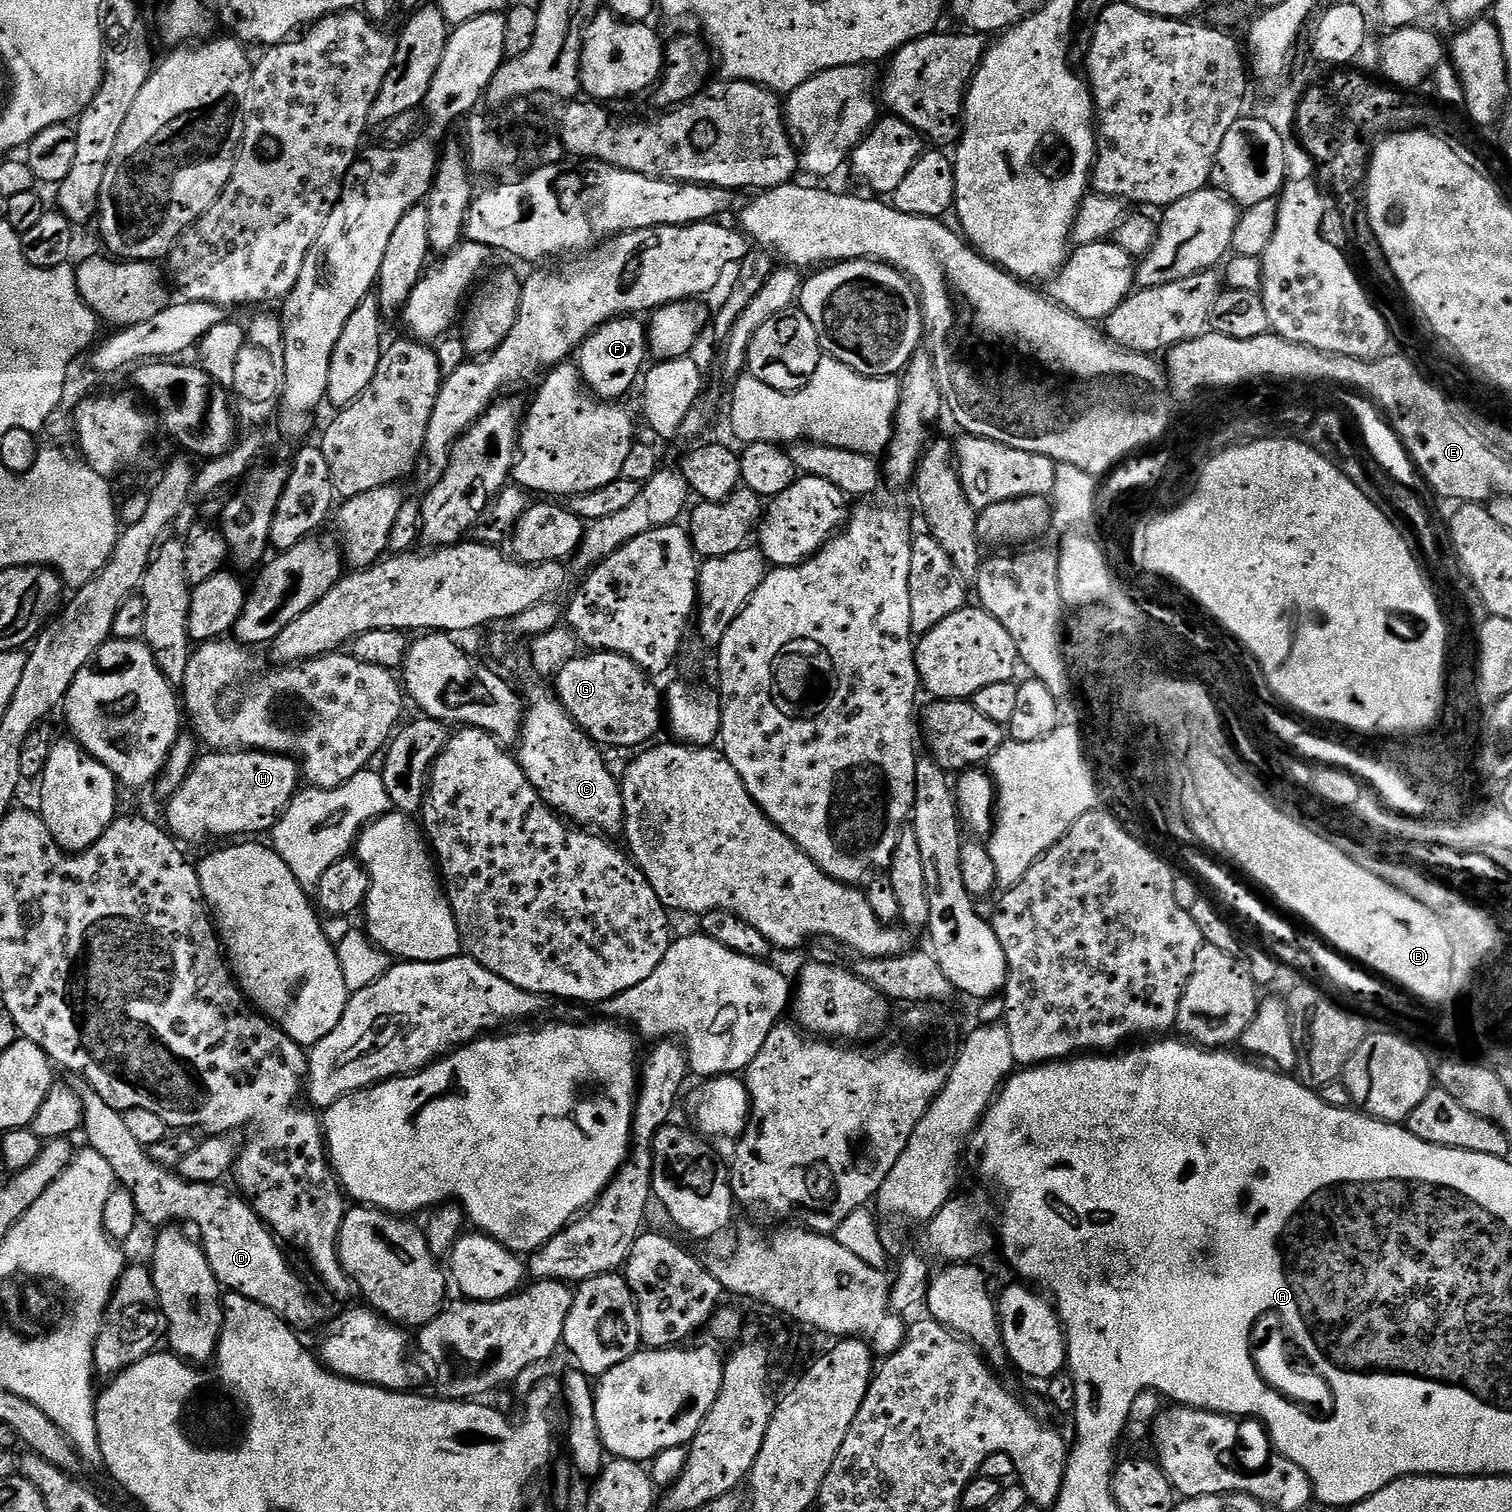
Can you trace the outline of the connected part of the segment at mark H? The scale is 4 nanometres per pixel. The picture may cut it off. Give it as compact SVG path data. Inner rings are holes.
M212 750L207 754L201 755L193 764L190 774L182 782L182 786L178 786L178 790L173 796L167 797L166 804L168 804L168 824L166 828L169 833L177 841L185 842L184 840L196 840L199 836L236 836L232 838L252 838L255 832L267 833L269 830L276 827L276 821L288 808L288 803L292 801L293 796L296 795L298 789L302 784L302 773L297 761L293 760L291 756L280 756L277 752L264 752L257 750Z

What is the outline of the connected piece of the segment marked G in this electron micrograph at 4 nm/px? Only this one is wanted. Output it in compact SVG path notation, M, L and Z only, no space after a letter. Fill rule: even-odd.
M589 651L575 656L556 672L554 695L594 743L605 749L639 749L657 739L660 720L662 724L662 692L652 685L652 680L629 656Z

